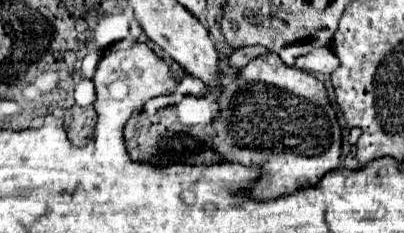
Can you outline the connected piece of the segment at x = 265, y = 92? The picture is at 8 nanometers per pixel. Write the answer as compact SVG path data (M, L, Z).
M274 51L258 55L246 67L242 67L242 71L238 71L238 77L222 87L218 95L218 105L220 111L212 121L212 151L216 151L216 155L220 155L220 161L224 163L238 163L244 167L256 167L260 171L260 177L248 189L248 195L252 199L278 199L302 189L304 185L318 185L318 181L328 171L340 167L342 133L336 111L328 101L328 91L324 83L304 69L288 67Z

